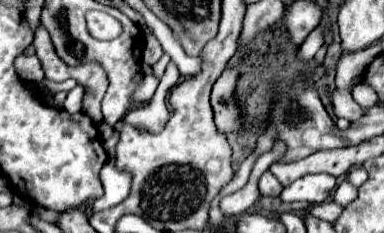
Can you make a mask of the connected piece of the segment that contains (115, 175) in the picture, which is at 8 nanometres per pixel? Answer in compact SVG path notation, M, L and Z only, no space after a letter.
M110 159L102 167L100 179L102 179L102 185L104 185L104 195L92 203L92 211L102 211L102 209L108 209L108 207L114 207L130 195L132 173L130 171L120 171L116 167L114 159Z

